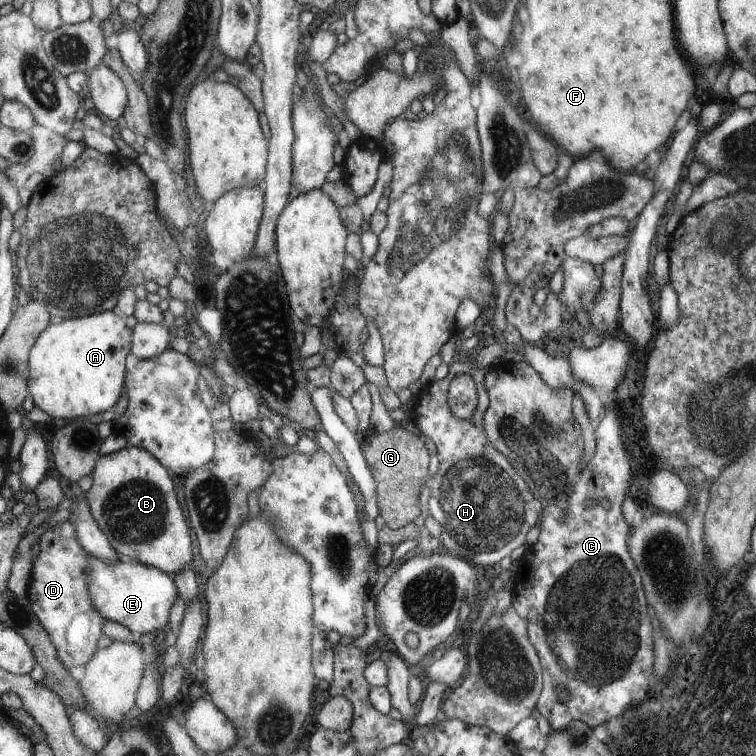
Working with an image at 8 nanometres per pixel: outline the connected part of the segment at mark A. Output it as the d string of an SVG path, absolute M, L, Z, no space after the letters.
M114 310L50 325L31 354L31 395L37 406L51 417L64 420L111 411L124 390L124 364L133 337L134 330Z

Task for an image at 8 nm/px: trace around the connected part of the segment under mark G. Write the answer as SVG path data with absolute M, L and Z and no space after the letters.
M401 423L387 432L374 433L374 440L362 445L362 452L376 481L377 506L385 524L391 529L399 529L412 523L416 516L420 516L418 494L428 476L430 454L426 444L420 436L406 431Z

